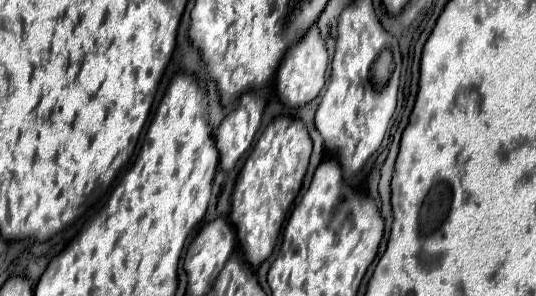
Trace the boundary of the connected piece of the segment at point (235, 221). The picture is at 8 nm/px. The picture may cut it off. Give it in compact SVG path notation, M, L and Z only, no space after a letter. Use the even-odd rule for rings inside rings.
M276 117L258 137L252 153L248 155L236 179L230 221L236 227L237 238L246 255L246 261L254 269L258 269L260 263L274 249L278 233L306 175L310 151L312 141L304 123L296 117Z

